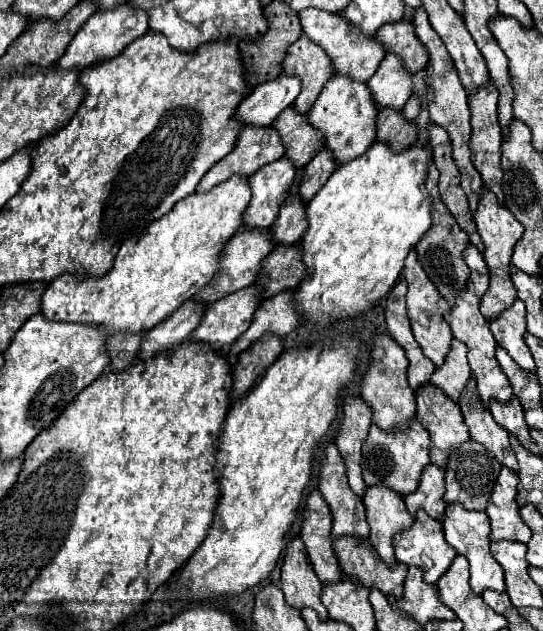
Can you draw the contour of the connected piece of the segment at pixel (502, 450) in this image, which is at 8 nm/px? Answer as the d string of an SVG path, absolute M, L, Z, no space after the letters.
M473 379L465 387L465 395L461 395L459 407L461 407L461 413L469 427L471 439L481 443L487 451L491 451L501 465L505 465L517 473L517 459L509 445L509 433L505 429L501 429L493 421L493 415L483 407Z

